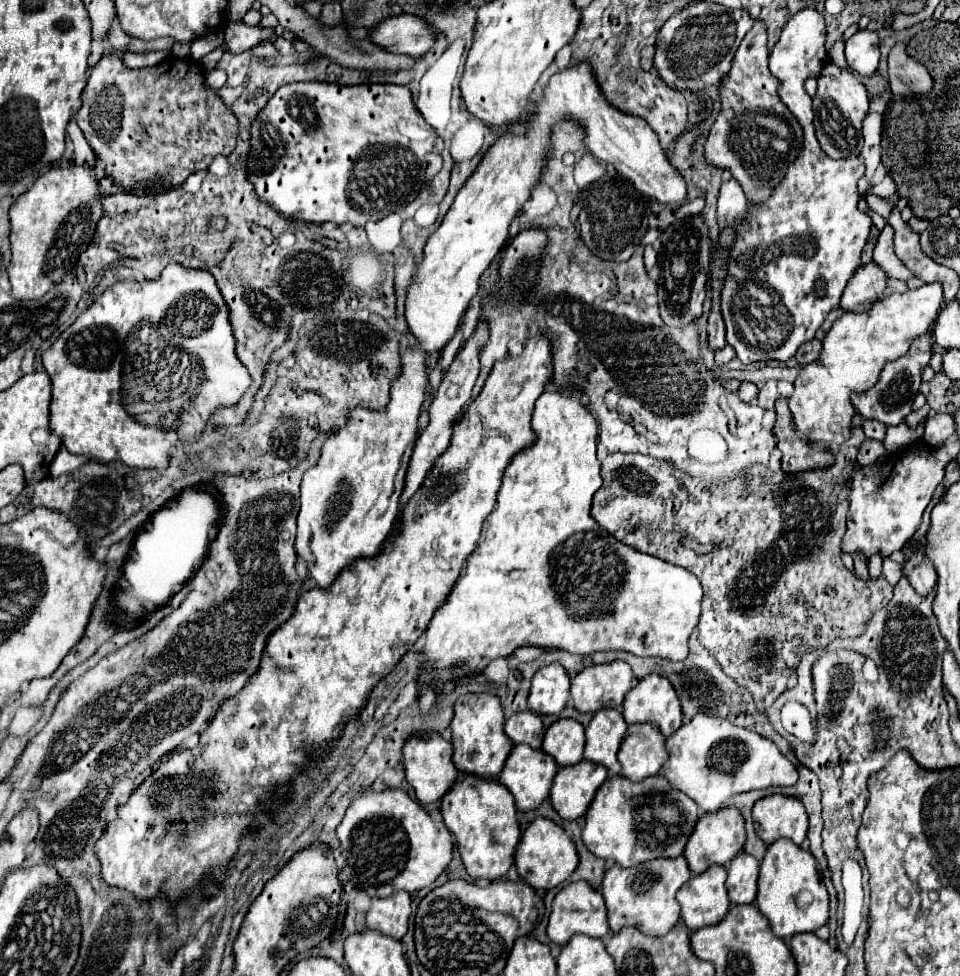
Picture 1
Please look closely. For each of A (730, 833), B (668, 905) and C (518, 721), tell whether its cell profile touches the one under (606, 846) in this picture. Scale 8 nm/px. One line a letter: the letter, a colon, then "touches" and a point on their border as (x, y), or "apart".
A: touches (690, 834)
B: touches (645, 861)
C: apart

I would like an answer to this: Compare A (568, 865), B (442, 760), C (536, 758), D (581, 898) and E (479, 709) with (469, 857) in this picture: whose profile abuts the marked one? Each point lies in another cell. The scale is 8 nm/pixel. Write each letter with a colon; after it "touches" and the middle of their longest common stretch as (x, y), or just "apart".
A: touches (517, 845)
B: touches (450, 788)
C: touches (509, 792)
D: apart
E: touches (477, 776)

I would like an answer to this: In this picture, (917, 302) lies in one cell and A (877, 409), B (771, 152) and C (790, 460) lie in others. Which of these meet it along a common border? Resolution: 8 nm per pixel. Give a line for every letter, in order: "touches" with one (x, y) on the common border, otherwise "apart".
A: touches (880, 372)
B: apart
C: touches (792, 417)

